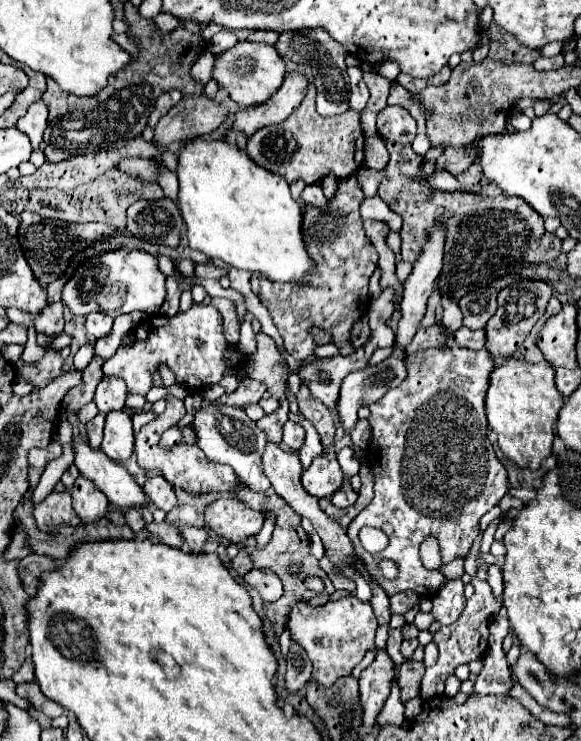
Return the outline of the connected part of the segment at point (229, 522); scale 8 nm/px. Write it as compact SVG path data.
M221 498L207 506L205 510L207 528L215 534L239 544L255 536L263 526L263 514L249 508L239 498Z

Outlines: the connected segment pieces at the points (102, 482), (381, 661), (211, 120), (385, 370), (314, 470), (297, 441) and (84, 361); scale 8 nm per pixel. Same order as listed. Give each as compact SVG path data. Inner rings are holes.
M77 436L73 440L73 452L73 464L85 478L95 482L95 486L109 498L109 502L119 508L139 508L143 504L151 504L143 488L131 478L131 474L121 464L109 460L101 448L91 448L87 440Z
M377 650L375 660L359 676L359 692L363 704L363 724L375 724L395 680L393 660L385 650Z
M183 96L157 124L155 140L161 146L203 136L219 128L227 118L227 106L207 96Z
M391 354L377 366L367 366L363 370L351 372L341 384L341 396L337 404L337 414L345 430L353 430L359 406L377 402L387 390L397 388L405 380L405 376L405 362L397 354Z
M323 452L303 472L303 488L315 498L331 498L343 486L343 470L335 452Z
M289 420L289 422L283 426L283 442L285 442L287 446L299 450L301 444L303 444L303 440L305 440L305 430L303 430L303 426L299 426L297 422L291 422L291 420Z
M87 343L78 350L73 359L76 369L83 370L89 364L94 356L94 347L95 344Z

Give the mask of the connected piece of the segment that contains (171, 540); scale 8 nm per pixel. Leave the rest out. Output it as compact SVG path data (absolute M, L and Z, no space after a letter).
M151 522L151 524L147 524L147 530L149 530L149 534L151 534L157 542L163 542L163 544L167 544L167 546L179 548L181 542L183 542L179 530L177 530L175 526L171 526L169 522L161 522L161 524Z

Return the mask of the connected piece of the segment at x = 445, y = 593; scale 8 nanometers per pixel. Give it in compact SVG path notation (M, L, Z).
M449 580L439 592L437 596L431 598L433 600L433 616L437 622L441 622L443 626L453 624L459 614L463 612L465 606L465 596L463 596L463 582L461 580Z

